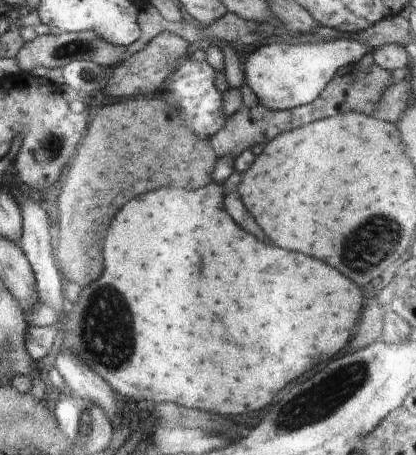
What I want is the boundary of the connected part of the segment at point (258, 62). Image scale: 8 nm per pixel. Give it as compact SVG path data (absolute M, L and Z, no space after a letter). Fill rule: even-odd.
M340 38L317 43L268 43L251 53L246 62L245 81L259 104L272 110L291 110L312 103L340 67L353 67L369 51L369 46L356 40Z

